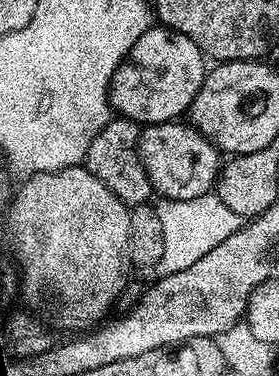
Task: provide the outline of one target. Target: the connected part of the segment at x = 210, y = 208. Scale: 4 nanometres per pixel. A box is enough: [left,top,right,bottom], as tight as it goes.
[153,193,244,268]

